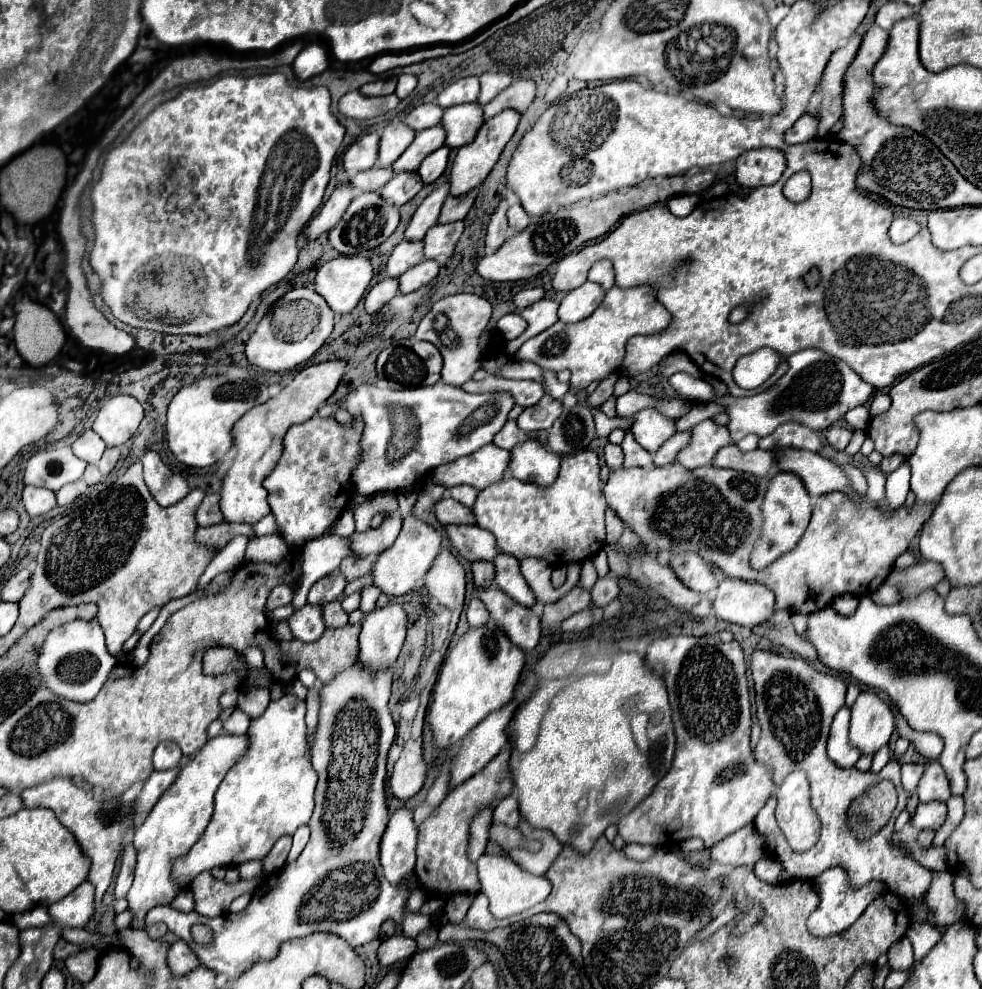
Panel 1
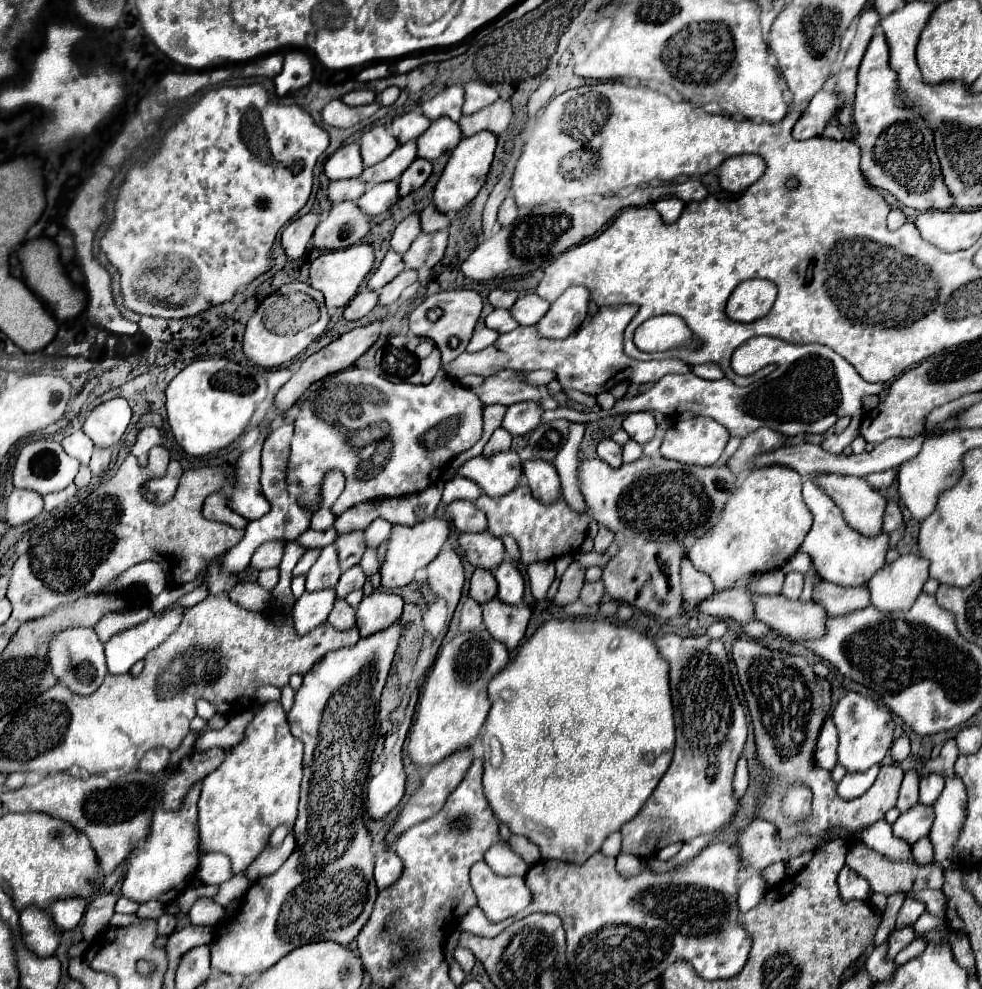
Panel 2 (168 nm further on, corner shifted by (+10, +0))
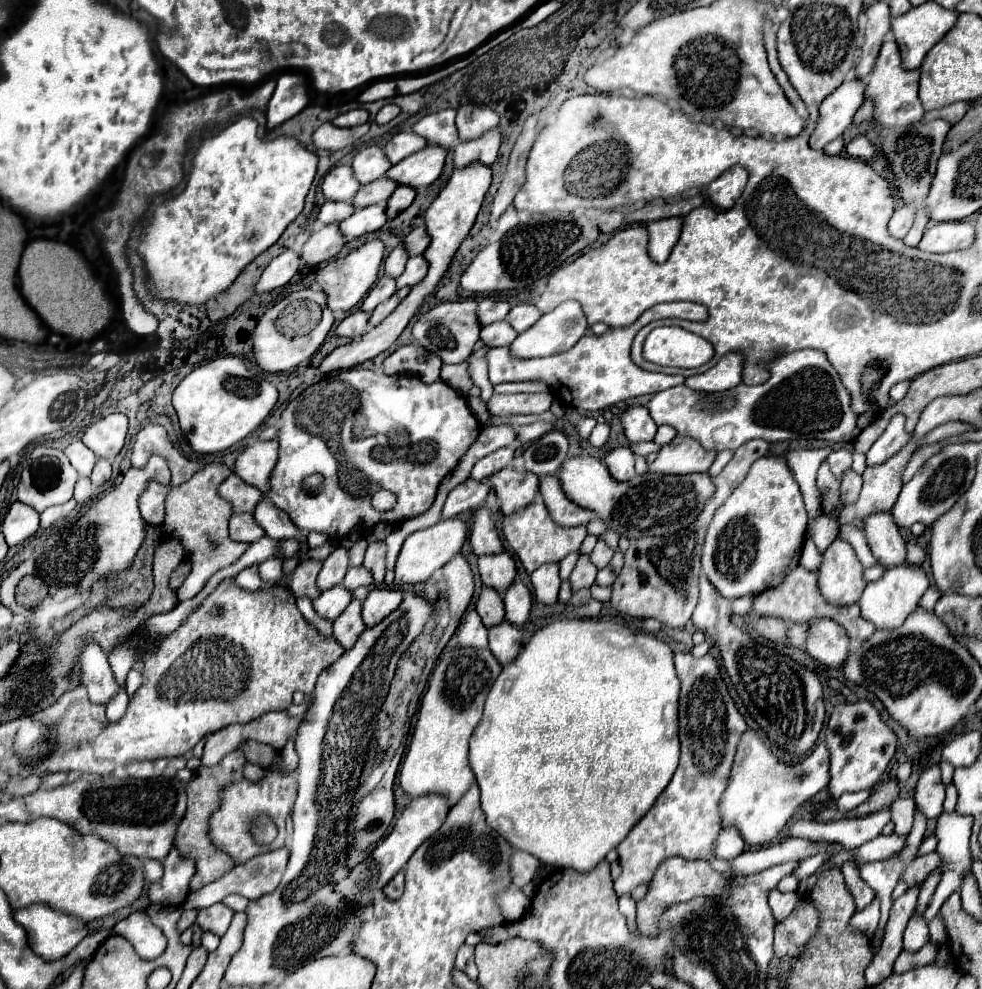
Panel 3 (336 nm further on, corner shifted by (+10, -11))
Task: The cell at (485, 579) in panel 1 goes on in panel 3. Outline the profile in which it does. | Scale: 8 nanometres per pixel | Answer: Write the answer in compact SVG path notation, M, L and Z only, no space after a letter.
M482 588L478 602L476 602L476 612L480 614L482 622L486 626L498 626L504 620L504 598L498 590L494 588Z

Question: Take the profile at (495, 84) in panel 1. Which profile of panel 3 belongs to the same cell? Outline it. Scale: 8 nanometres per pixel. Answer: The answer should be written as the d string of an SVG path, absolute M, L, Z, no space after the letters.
M466 104L458 110L456 116L456 128L460 134L460 140L470 140L470 138L480 138L486 134L486 130L492 130L498 126L498 114L486 106L474 106Z

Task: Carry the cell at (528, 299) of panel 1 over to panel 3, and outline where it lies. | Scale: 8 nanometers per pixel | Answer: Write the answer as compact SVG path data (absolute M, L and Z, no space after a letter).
M482 298L478 302L478 320L480 320L482 326L488 326L492 322L504 320L506 314L508 314L508 310L510 310L508 302L492 300L492 298Z

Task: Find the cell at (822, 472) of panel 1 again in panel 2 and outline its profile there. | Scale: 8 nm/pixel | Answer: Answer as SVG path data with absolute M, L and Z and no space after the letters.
M814 475L810 477L822 487L840 507L846 523L862 535L878 535L886 499L860 477L844 475Z

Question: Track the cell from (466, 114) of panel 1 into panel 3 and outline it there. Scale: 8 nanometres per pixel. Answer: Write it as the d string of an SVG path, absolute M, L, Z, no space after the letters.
M428 146L392 166L386 172L386 176L400 186L410 186L410 188L430 186L442 174L444 158L446 150L442 150L440 146Z

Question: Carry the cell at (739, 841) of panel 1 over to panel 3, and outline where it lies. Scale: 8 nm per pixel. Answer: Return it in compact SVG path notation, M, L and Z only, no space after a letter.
M882 808L868 816L858 818L840 818L834 822L806 822L806 820L794 820L788 826L790 836L806 838L812 842L824 842L824 844L840 844L842 848L850 850L856 848L872 838L876 838L882 828L892 820L890 808Z

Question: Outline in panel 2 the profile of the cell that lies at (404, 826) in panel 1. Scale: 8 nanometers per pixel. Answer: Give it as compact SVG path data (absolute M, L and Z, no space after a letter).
M382 843L380 851L376 853L376 869L374 869L374 879L378 889L386 889L390 885L394 885L398 881L398 877L402 875L402 859L396 855L394 847L386 847Z

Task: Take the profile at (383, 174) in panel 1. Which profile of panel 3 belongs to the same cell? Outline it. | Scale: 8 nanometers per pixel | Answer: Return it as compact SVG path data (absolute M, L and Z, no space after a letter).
M324 202L324 206L318 212L320 224L340 224L354 212L354 206L350 202Z

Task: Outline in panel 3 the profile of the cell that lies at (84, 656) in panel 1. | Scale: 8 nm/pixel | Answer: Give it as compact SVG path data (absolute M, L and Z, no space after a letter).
M90 642L84 646L80 656L80 670L80 680L88 688L92 702L108 704L114 698L114 694L118 694L120 686L110 670L106 652L98 644Z

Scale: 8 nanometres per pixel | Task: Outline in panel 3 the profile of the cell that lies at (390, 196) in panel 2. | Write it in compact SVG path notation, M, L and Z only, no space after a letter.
M374 204L374 206L366 206L356 210L350 218L346 218L344 222L338 224L342 236L346 240L354 240L358 236L362 236L364 232L374 232L378 228L382 228L386 224L386 204Z

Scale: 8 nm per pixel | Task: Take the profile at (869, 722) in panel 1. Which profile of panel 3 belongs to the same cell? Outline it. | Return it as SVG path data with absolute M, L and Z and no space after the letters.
M858 700L832 710L826 726L826 746L830 750L830 782L826 790L830 792L830 800L838 800L844 792L872 790L878 786L896 752L896 734L882 722L870 702Z

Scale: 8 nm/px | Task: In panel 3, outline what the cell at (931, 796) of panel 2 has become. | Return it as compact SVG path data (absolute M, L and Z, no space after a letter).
M938 764L922 770L918 784L914 788L914 802L916 802L916 808L926 816L926 820L938 818L942 814L944 784L940 778L940 766Z

